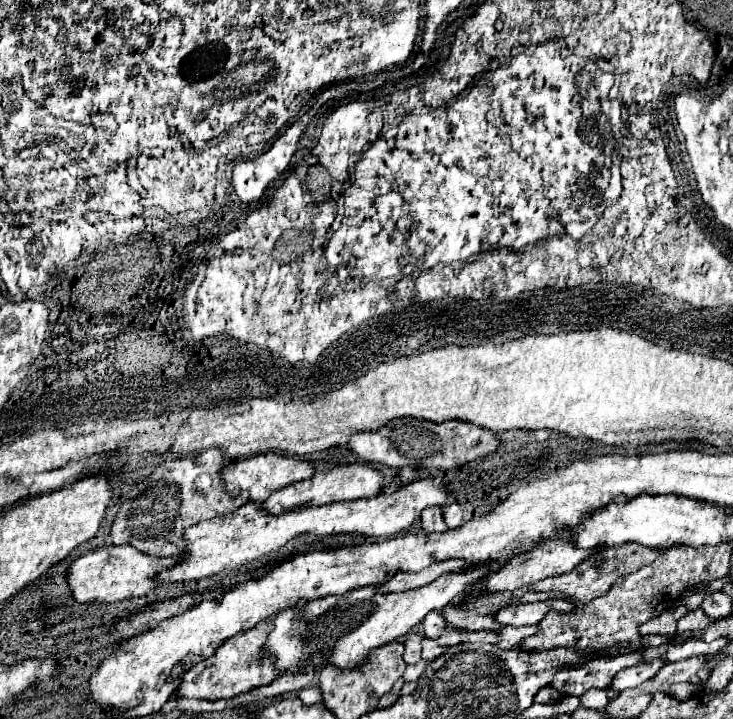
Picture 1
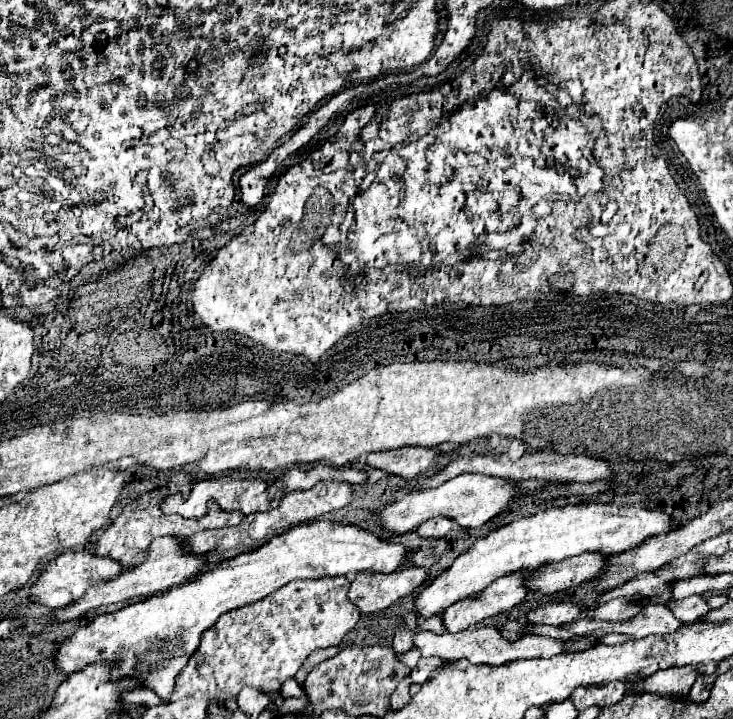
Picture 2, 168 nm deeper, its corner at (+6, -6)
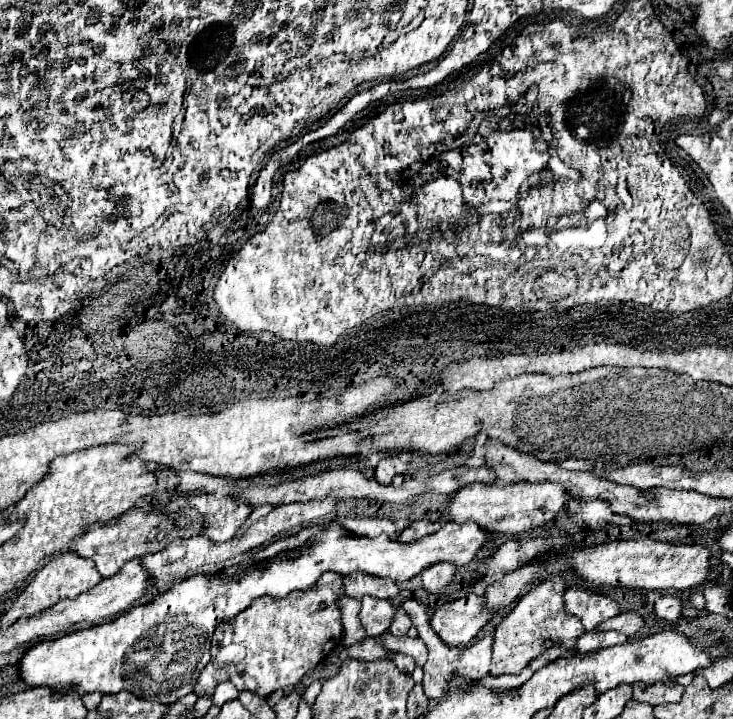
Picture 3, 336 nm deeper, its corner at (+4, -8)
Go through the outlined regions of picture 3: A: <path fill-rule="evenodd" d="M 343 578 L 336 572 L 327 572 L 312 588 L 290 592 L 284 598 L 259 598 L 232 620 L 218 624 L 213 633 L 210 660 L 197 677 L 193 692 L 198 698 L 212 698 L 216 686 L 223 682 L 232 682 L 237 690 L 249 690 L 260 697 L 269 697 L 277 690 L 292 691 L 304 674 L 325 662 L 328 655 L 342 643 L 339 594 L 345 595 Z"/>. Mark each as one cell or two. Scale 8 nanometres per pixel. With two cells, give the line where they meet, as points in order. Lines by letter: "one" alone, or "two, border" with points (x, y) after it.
A: one

